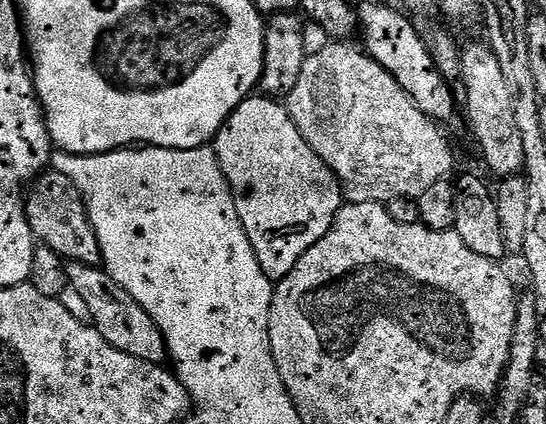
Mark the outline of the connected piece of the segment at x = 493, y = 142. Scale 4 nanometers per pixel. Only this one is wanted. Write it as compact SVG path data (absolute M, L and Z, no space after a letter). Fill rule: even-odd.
M488 43L482 45L463 46L462 75L460 80L466 87L468 100L468 125L480 144L480 153L488 164L488 169L496 173L497 178L515 177L524 168L522 155L522 131L518 131L518 122L514 116L514 98L510 95L510 86L506 83L506 75L502 73L502 63L498 63L498 55Z

